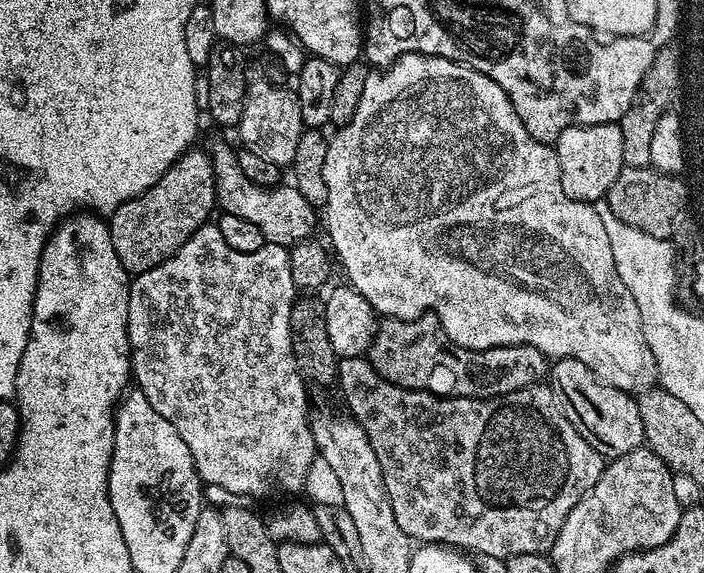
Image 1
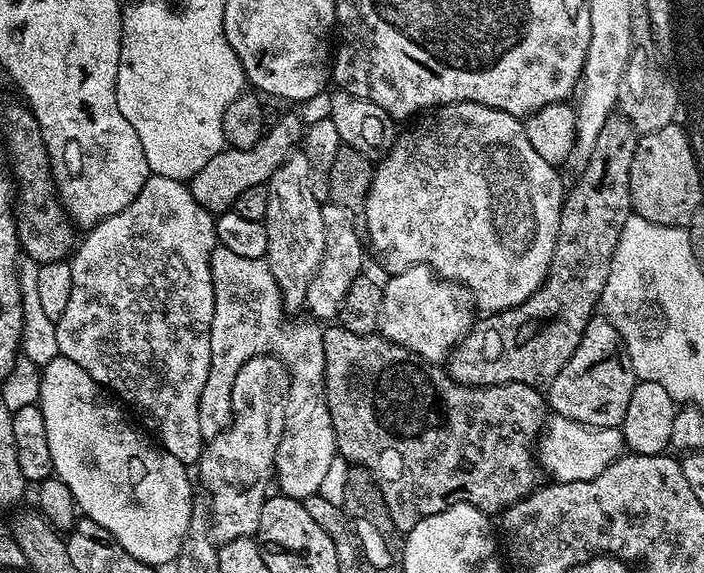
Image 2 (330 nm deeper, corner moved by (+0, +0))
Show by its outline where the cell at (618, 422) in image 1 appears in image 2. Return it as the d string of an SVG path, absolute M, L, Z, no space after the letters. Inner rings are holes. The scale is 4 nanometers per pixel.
M597 314L586 326L582 342L578 342L578 350L570 354L570 362L566 362L566 366L558 370L558 378L554 378L551 384L547 385L546 400L551 411L557 416L565 416L588 426L620 428L626 418L626 410L629 409L636 383L636 371L618 330L608 321L607 316Z

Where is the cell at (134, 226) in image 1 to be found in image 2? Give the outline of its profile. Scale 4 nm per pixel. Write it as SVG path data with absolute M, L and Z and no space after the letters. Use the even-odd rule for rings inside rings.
M294 111L288 112L276 125L269 127L264 136L253 148L229 148L214 154L198 174L194 174L190 187L194 198L206 211L219 214L229 211L235 205L238 194L250 190L250 186L267 185L268 179L275 174L278 166L282 166L298 145L303 141L305 121Z

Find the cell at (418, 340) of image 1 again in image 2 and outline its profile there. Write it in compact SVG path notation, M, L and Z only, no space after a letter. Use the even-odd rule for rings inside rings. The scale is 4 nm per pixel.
M613 114L610 118L606 118L606 126L602 126L602 130L598 133L598 142L594 142L594 150L590 154L590 158L579 169L580 177L577 178L576 185L573 188L571 185L564 197L560 225L558 226L558 238L554 246L554 258L550 262L550 270L548 271L548 277L544 279L544 285L526 302L501 312L485 315L483 318L480 318L484 320L477 319L473 323L472 329L453 348L446 361L446 371L452 379L471 388L498 386L499 384L525 384L531 388L543 389L551 384L554 378L558 378L558 370L562 370L562 366L566 366L566 362L570 362L570 354L574 354L574 350L578 350L578 342L582 342L582 334L586 330L586 326L592 321L593 316L597 315L600 296L603 294L604 287L606 286L606 278L610 278L610 262L614 262L614 250L618 250L618 238L622 238L622 226L626 226L626 218L633 215L632 203L630 202L630 158L634 158L637 139L638 133L636 128L626 117Z

